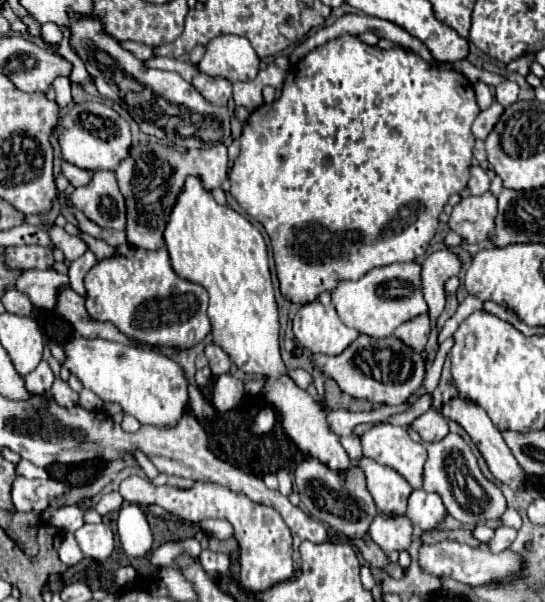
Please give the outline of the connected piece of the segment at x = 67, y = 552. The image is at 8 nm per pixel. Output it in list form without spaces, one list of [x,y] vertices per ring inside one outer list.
[[[72,535],[72,543],[62,543],[58,555],[60,555],[62,563],[66,563],[70,567],[76,565],[76,563],[80,563],[82,557],[84,557],[82,551],[80,551],[80,547],[78,547],[78,543],[76,543],[76,539],[74,539],[74,535]]]

